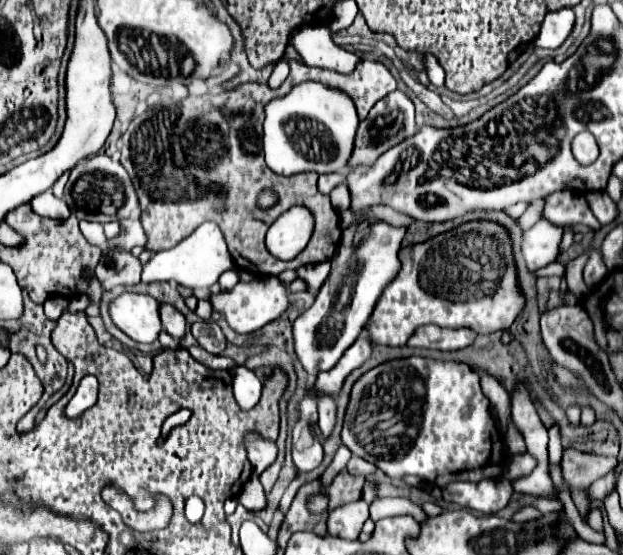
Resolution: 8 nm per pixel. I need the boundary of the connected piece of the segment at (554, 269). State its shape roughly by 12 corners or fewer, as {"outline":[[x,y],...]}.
{"outline":[[554,261],[534,271],[537,278],[564,277],[564,265]]}

